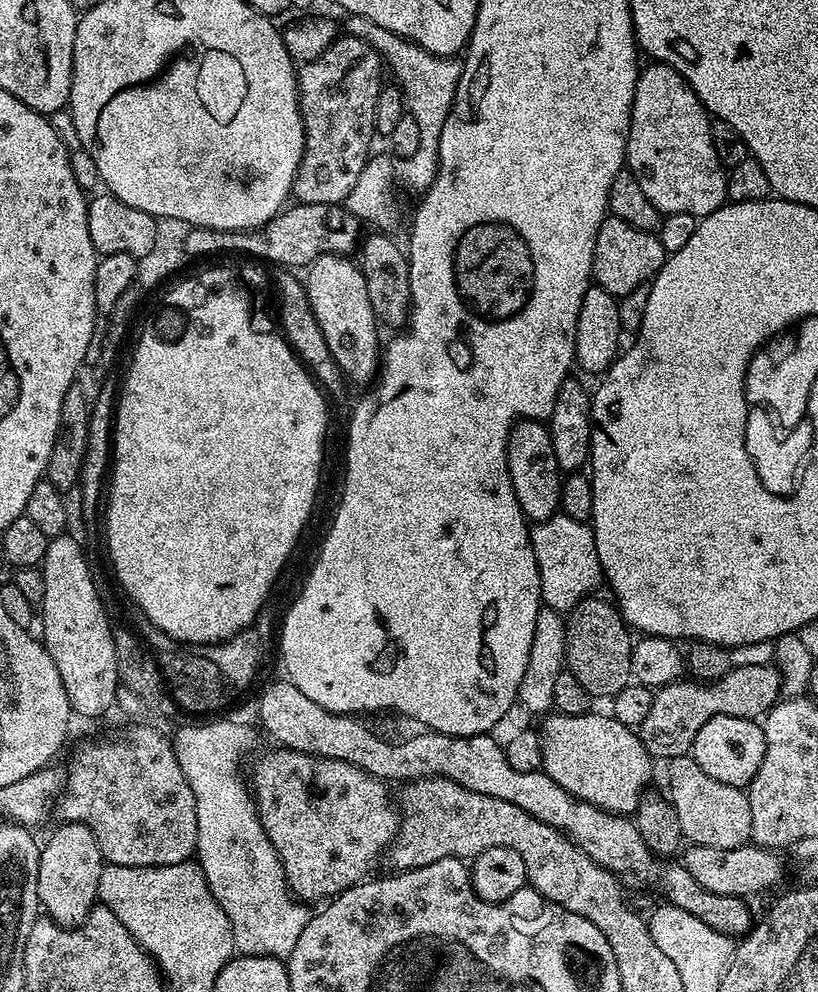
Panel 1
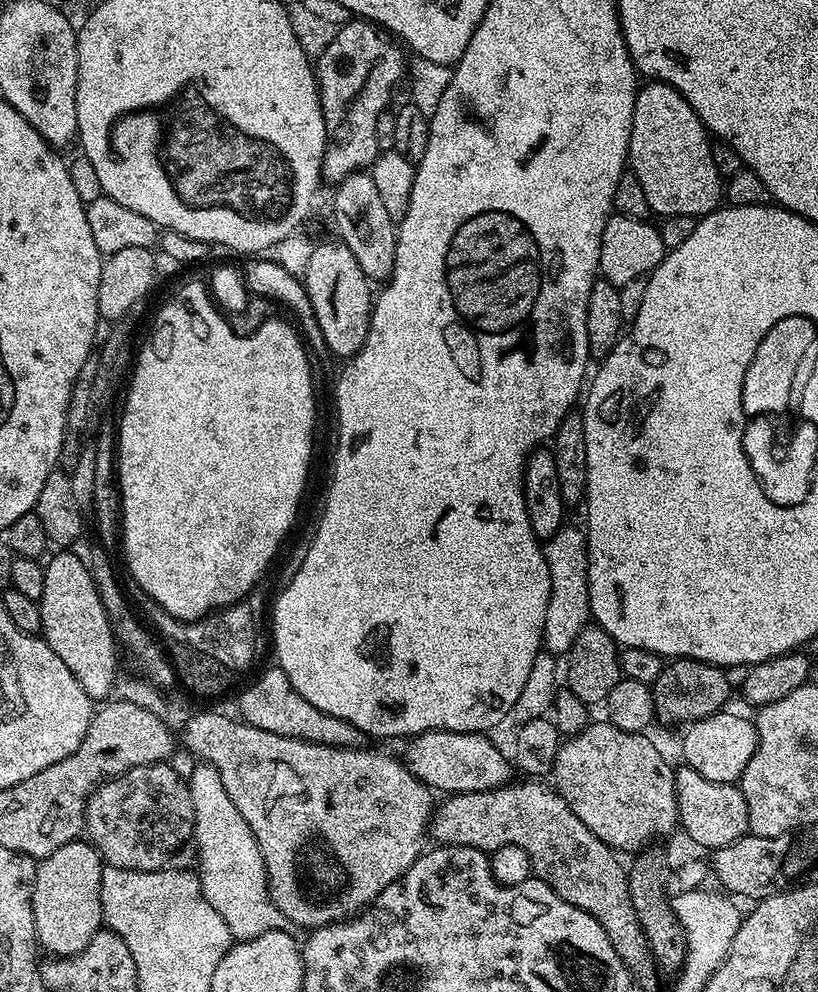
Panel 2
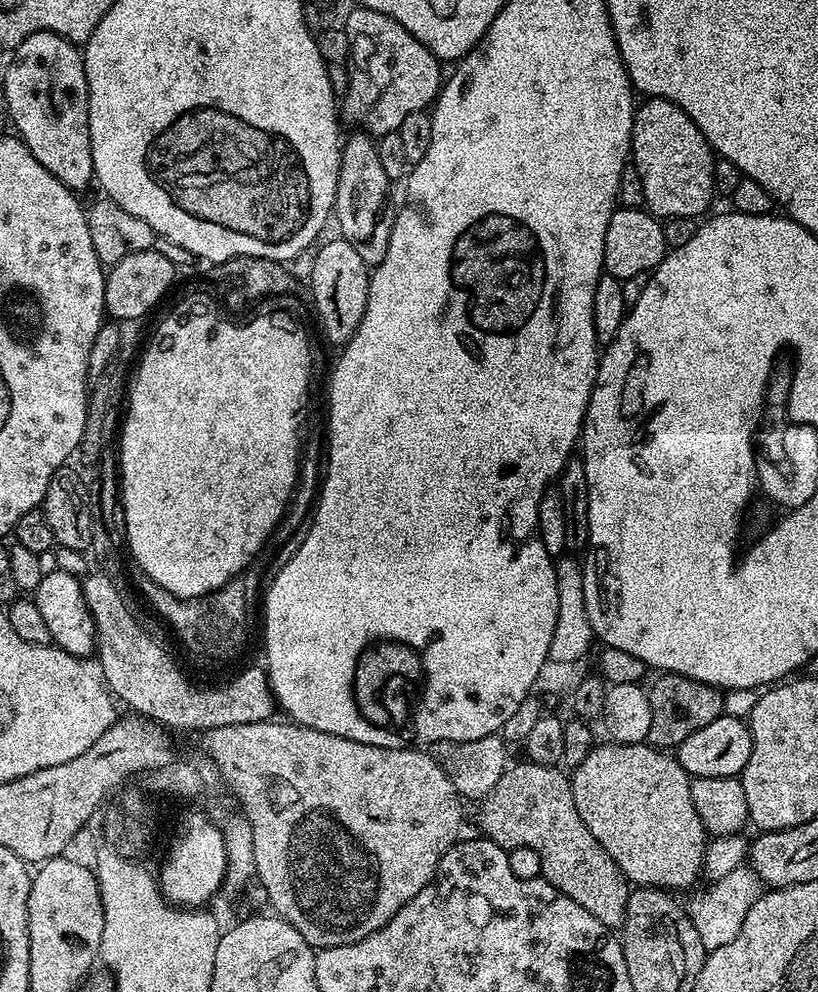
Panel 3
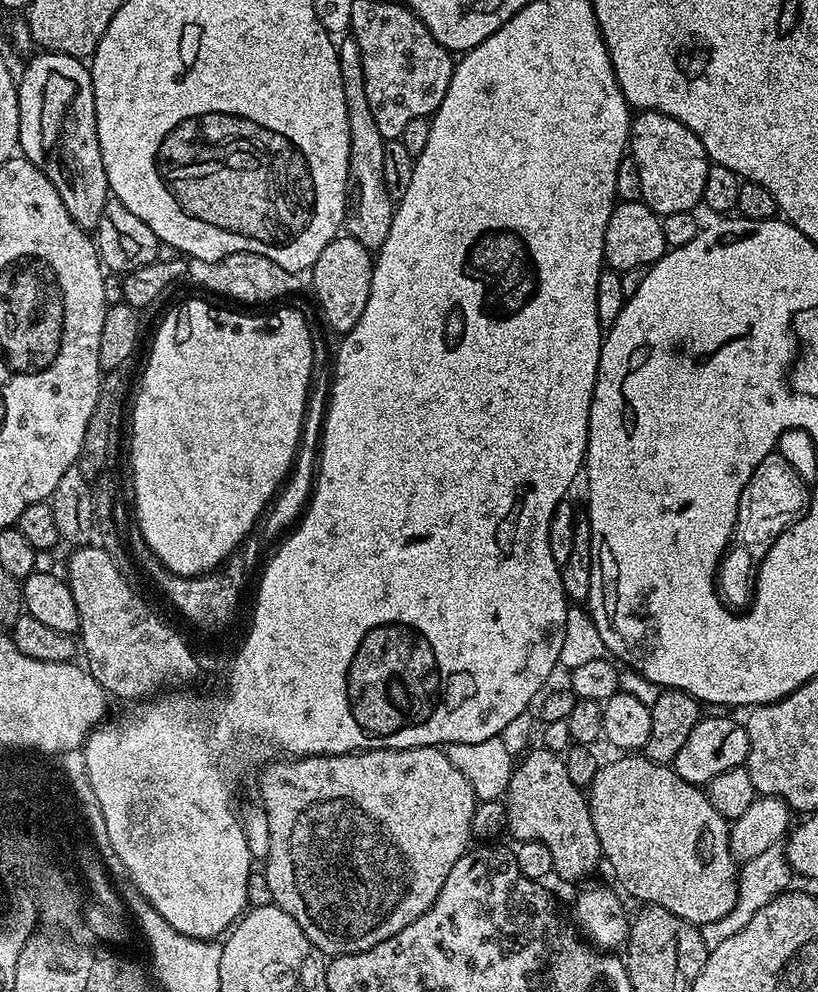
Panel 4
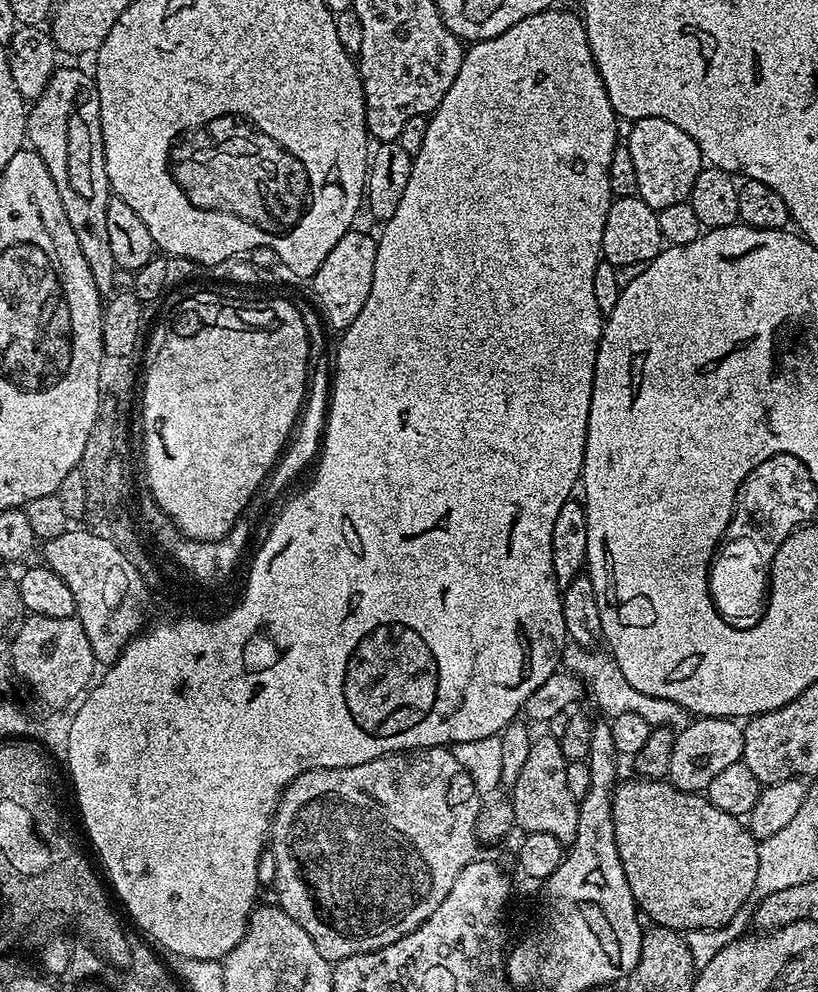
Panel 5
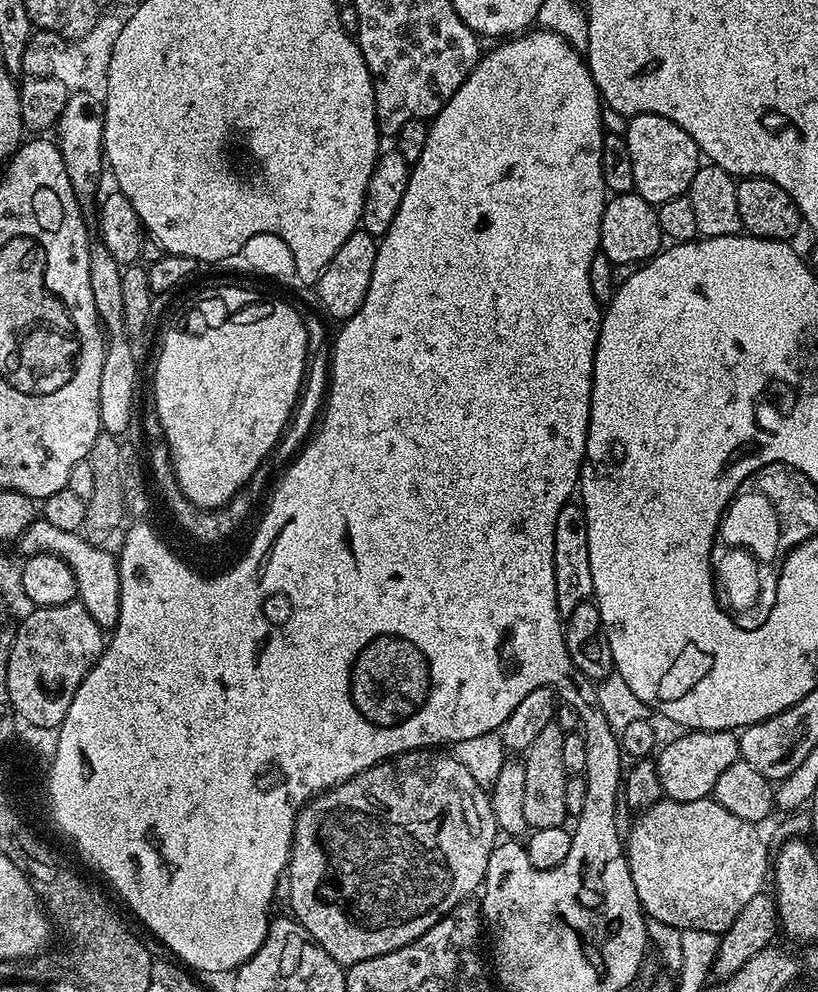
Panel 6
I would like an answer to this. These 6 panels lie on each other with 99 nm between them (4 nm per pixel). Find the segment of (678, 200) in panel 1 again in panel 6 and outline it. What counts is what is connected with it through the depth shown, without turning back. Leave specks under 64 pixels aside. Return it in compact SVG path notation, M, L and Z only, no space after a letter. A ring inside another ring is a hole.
M642 114L631 117L627 121L628 129L622 132L626 146L630 150L630 163L634 166L634 191L653 206L659 206L670 202L670 198L678 198L685 195L694 178L694 174L702 166L702 153L699 146L690 138L682 126L670 122L670 118L662 118L658 114Z

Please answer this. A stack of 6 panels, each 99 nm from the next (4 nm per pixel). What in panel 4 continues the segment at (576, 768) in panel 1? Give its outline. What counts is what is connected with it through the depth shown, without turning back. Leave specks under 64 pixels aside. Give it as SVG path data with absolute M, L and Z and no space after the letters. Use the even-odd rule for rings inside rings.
M624 754L621 760L612 760L609 764L601 763L596 770L596 777L591 786L586 790L590 818L594 822L594 830L598 834L600 850L606 864L612 867L616 880L636 900L641 900L641 905L662 906L662 910L670 910L670 914L678 914L686 922L703 926L710 922L718 922L718 918L726 918L730 910L734 910L734 902L738 902L738 861L732 856L729 844L729 821L724 819L714 806L710 806L708 793L703 787L686 782L677 774L675 767L666 764L650 762L642 754Z

